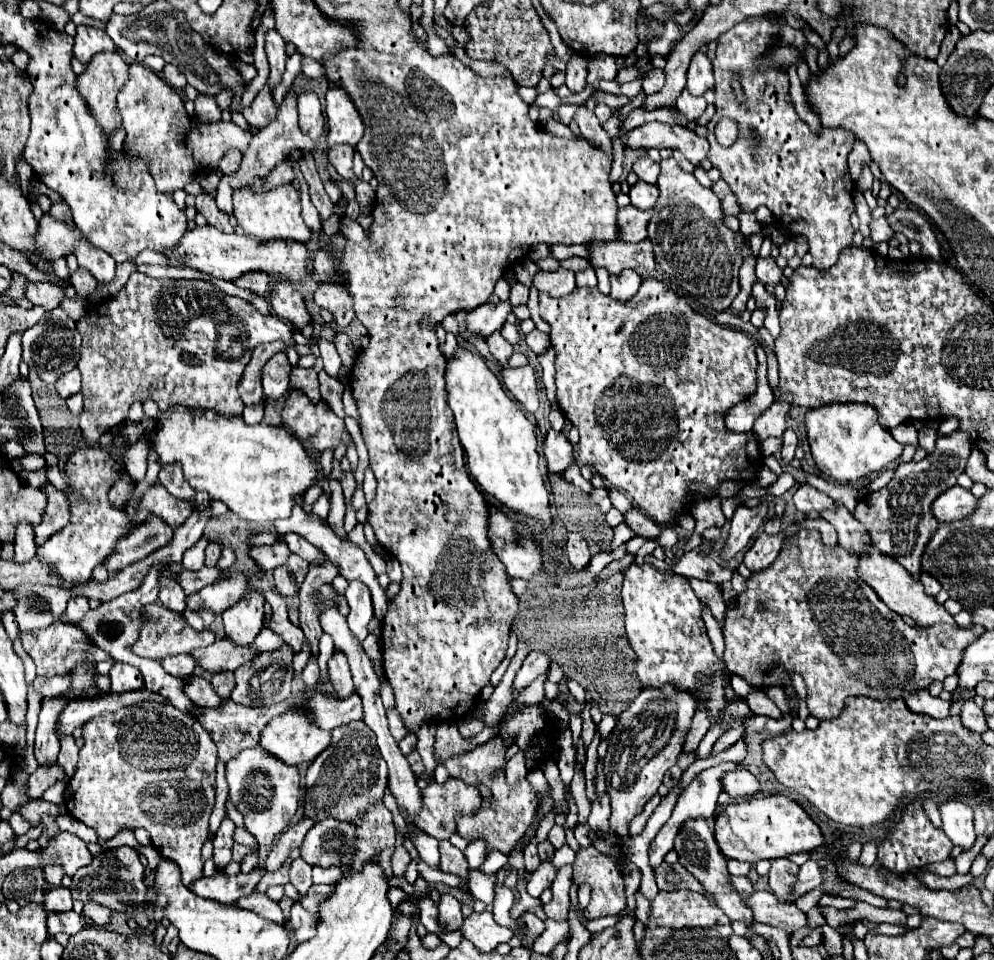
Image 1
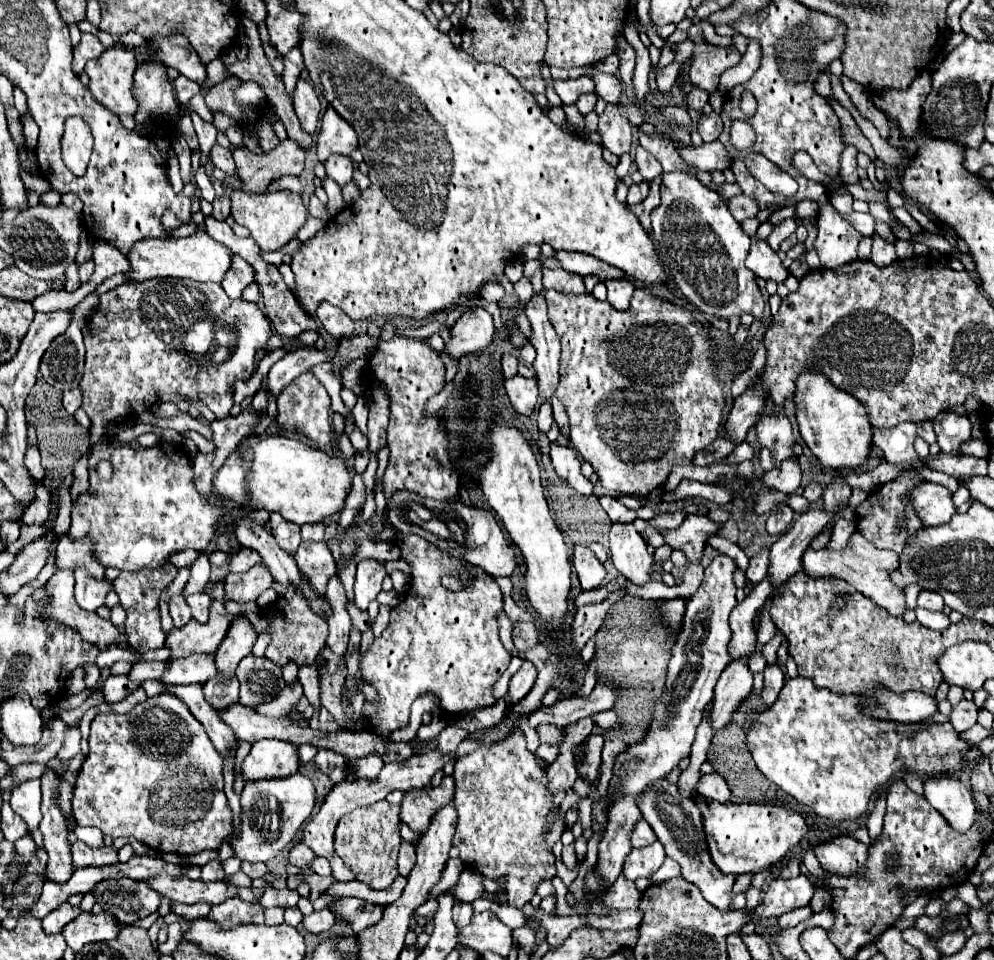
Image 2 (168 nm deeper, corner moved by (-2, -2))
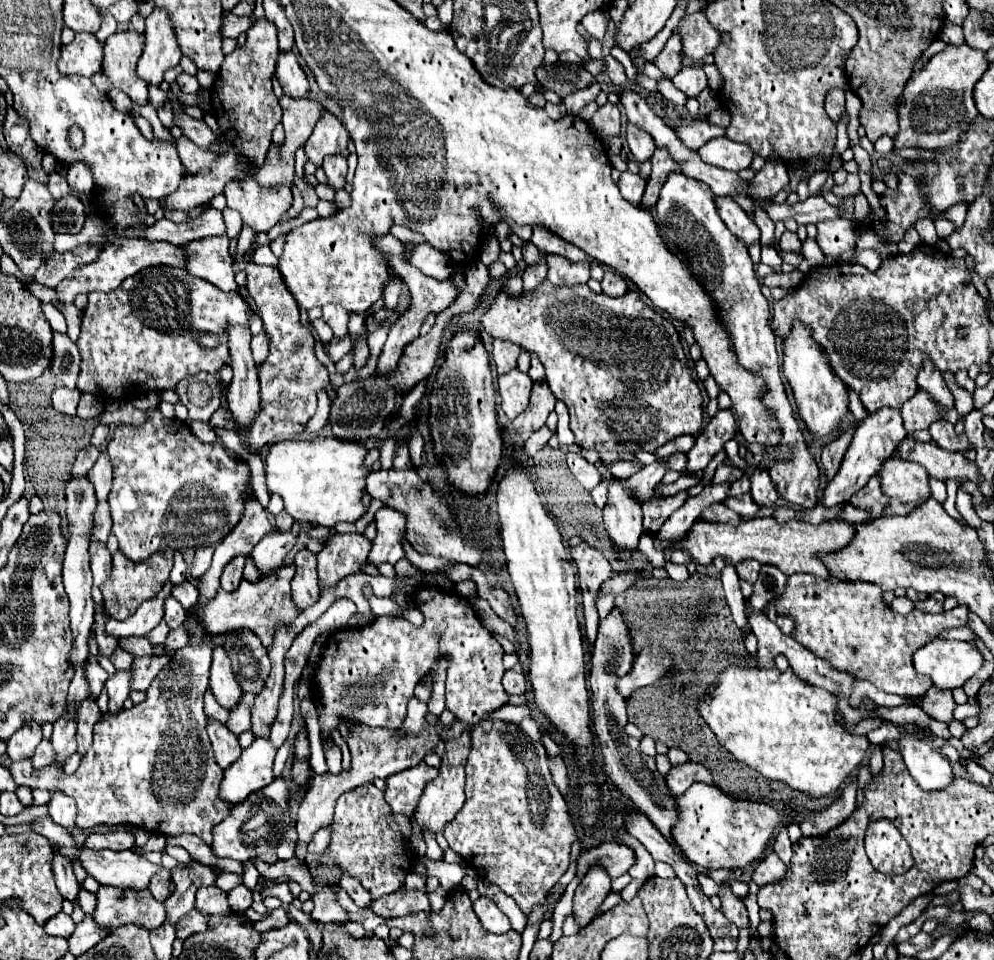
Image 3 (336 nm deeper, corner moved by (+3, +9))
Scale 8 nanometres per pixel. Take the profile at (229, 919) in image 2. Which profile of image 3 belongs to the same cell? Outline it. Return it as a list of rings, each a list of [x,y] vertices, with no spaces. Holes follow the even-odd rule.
[[[191,909],[191,913],[187,913],[187,917],[183,917],[177,925],[177,937],[183,941],[187,939],[189,935],[193,933],[201,933],[201,931],[207,931],[209,929],[209,915],[197,911],[197,909]]]

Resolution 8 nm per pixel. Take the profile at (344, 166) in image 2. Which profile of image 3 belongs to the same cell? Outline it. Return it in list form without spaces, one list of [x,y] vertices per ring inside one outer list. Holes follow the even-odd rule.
[[[331,155],[323,161],[323,171],[329,177],[329,185],[333,189],[341,189],[345,185],[345,177],[347,177],[347,159],[343,155]]]

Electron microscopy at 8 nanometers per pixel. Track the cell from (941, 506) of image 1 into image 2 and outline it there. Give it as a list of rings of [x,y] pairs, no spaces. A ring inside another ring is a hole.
[[[922,482],[920,486],[908,492],[908,500],[916,508],[916,516],[920,516],[924,526],[940,526],[946,524],[956,508],[952,504],[952,492],[934,482]]]

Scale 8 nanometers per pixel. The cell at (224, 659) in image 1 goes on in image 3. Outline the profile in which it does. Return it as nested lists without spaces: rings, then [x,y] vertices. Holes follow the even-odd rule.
[[[165,651],[163,655],[145,655],[141,659],[133,661],[133,683],[131,689],[133,691],[147,691],[151,681],[155,679],[155,675],[165,669],[171,659],[175,657],[175,651]]]

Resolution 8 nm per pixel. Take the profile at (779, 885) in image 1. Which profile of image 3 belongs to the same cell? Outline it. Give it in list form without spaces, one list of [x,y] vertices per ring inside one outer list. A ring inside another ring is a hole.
[[[783,829],[783,831],[777,833],[773,849],[775,849],[775,853],[779,855],[779,859],[781,859],[783,863],[791,861],[791,841],[789,841],[789,835],[787,835],[787,829]]]

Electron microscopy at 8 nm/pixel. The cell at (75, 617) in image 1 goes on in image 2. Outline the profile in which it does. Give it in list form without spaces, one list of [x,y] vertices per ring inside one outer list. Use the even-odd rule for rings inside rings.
[[[84,568],[76,570],[76,602],[80,604],[80,608],[92,612],[98,610],[104,604],[110,590],[112,582],[108,578],[96,580]]]

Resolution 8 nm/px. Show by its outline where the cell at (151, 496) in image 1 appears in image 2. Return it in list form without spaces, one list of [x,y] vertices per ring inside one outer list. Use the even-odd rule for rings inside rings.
[[[106,438],[100,444],[94,444],[90,456],[90,494],[80,494],[78,502],[72,506],[72,526],[70,538],[94,540],[94,552],[102,566],[114,566],[118,570],[142,570],[142,568],[160,568],[172,554],[178,554],[186,548],[194,548],[204,552],[212,538],[216,536],[220,524],[226,518],[224,500],[220,496],[210,494],[202,496],[194,488],[194,472],[190,464],[188,452],[184,452],[182,444],[156,444],[152,448],[132,448],[130,444],[114,446],[108,444]],[[100,460],[108,460],[112,464],[112,478],[104,480],[98,476],[96,468]]]

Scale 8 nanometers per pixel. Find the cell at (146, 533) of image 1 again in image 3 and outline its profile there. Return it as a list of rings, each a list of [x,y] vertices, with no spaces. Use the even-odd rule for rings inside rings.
[[[175,551],[175,563],[173,563],[169,581],[171,583],[181,583],[185,579],[187,579],[187,563],[185,563],[185,557],[183,557],[181,551]]]

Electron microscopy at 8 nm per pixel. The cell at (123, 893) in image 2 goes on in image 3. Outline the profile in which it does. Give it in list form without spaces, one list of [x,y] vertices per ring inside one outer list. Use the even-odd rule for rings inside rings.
[[[163,869],[163,873],[157,873],[153,879],[151,879],[151,885],[149,885],[149,891],[151,895],[157,899],[157,901],[165,901],[165,897],[169,895],[167,891],[167,881],[171,879],[171,873],[167,869]]]

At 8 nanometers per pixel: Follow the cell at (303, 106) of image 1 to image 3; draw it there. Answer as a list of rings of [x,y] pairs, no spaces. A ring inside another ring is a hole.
[[[281,53],[277,59],[275,73],[285,95],[295,97],[295,99],[309,95],[309,81],[307,81],[305,71],[299,67],[295,53]]]

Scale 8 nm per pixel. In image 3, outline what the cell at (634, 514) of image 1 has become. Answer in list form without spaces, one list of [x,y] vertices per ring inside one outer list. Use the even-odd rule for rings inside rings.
[[[715,503],[709,509],[705,509],[699,517],[699,521],[707,521],[707,523],[729,523],[729,525],[739,525],[741,517],[731,511],[729,507],[725,507],[723,503]]]

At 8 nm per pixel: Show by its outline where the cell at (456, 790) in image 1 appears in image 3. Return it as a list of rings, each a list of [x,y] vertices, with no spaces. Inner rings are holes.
[[[419,763],[411,769],[391,775],[385,779],[387,781],[385,801],[391,805],[393,813],[403,813],[405,817],[411,817],[425,785],[433,781],[437,775],[439,775],[439,769],[429,767],[425,763]]]

